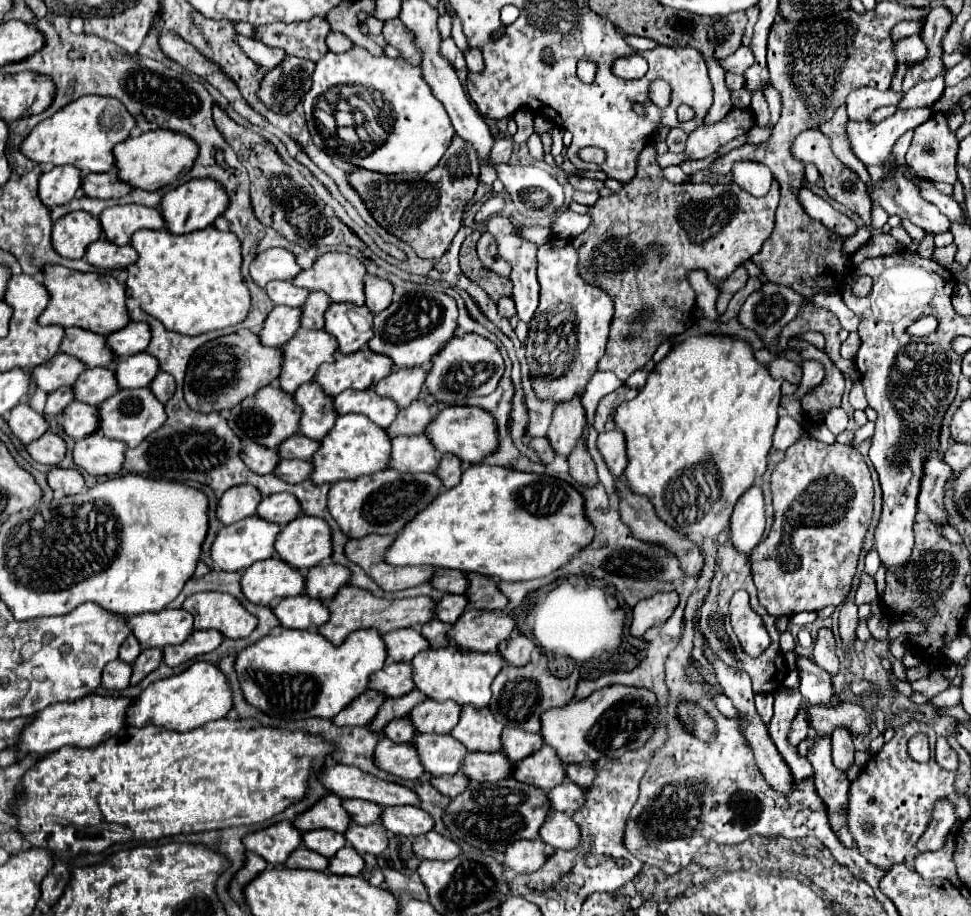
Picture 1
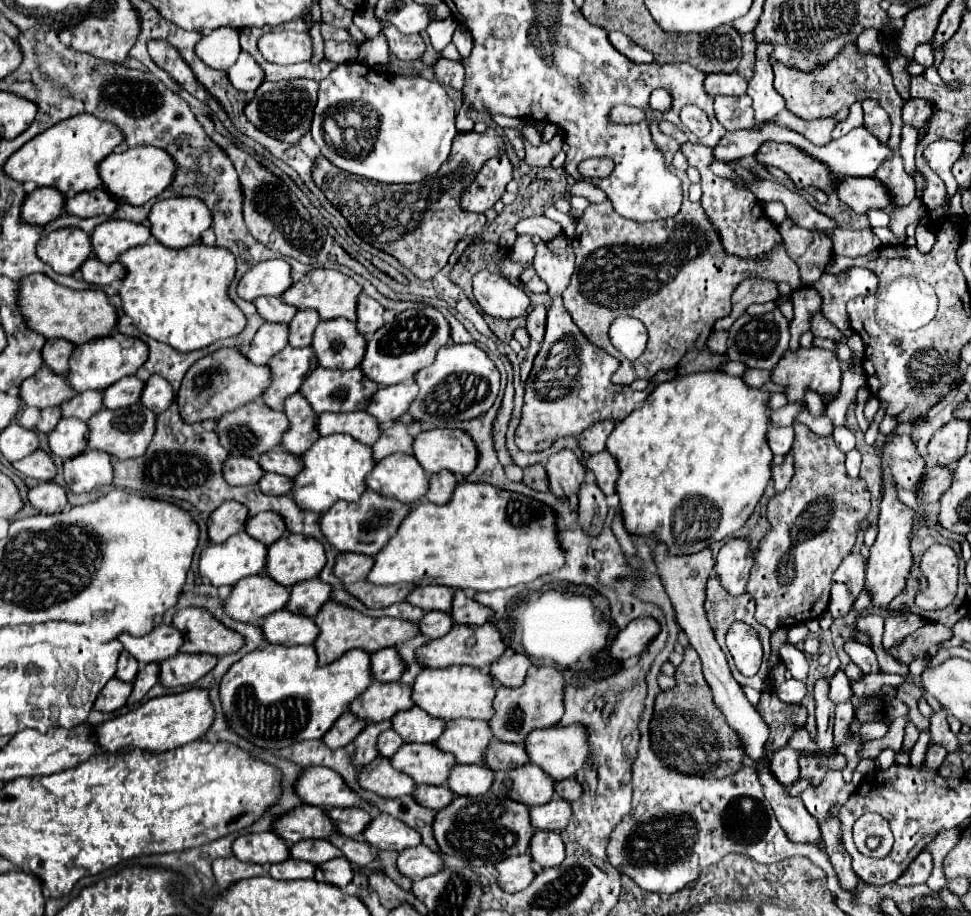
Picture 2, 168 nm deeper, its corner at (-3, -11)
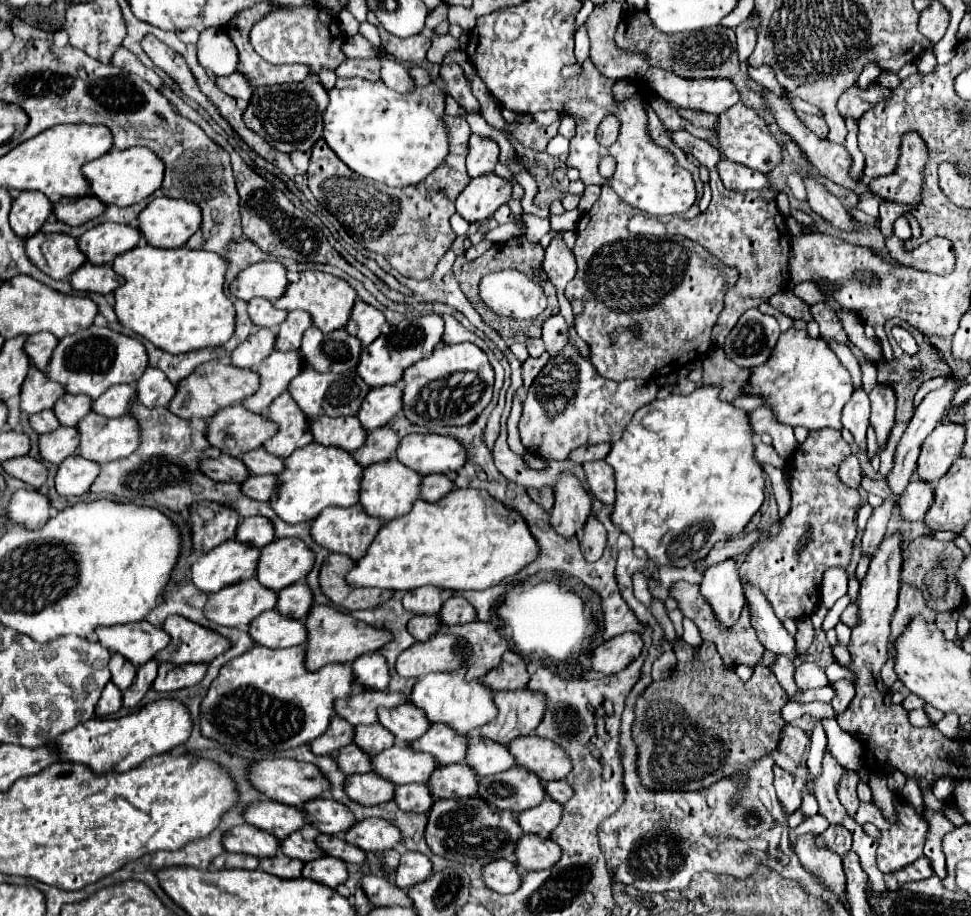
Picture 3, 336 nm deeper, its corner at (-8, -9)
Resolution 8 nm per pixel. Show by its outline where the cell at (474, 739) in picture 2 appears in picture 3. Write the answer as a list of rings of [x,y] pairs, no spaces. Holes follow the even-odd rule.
[[[429,725],[431,729],[425,731],[417,741],[407,743],[413,751],[429,753],[435,757],[437,765],[453,765],[453,763],[465,763],[465,747],[467,737],[459,737],[449,729],[447,725]]]

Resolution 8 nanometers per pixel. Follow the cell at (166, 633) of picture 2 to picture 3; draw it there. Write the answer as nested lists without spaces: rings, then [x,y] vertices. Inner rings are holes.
[[[149,621],[101,627],[97,629],[95,637],[105,649],[123,655],[135,667],[153,659],[157,651],[169,645],[169,635],[161,627],[151,625]]]

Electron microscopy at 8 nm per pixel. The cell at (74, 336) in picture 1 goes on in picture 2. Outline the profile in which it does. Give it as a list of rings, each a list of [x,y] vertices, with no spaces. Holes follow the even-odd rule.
[[[50,339],[46,341],[44,349],[42,349],[42,357],[46,367],[50,367],[54,373],[58,375],[68,375],[68,367],[70,367],[70,357],[74,353],[76,345],[68,343],[66,339]]]

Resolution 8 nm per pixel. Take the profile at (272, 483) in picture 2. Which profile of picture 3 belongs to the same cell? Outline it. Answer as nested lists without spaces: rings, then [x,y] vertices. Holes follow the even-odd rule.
[[[251,475],[241,483],[241,491],[255,501],[269,501],[271,493],[277,489],[277,477],[273,475]]]

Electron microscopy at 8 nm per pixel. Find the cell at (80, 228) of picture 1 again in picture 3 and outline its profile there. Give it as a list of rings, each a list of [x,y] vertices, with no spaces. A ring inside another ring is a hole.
[[[35,233],[25,241],[25,255],[45,275],[63,281],[85,263],[77,239],[63,233]]]

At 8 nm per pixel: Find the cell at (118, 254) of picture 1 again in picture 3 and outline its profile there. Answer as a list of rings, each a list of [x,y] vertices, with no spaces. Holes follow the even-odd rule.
[[[85,263],[81,265],[69,279],[71,287],[75,291],[89,291],[89,293],[113,293],[121,279],[119,275],[113,271],[111,265],[91,265]]]

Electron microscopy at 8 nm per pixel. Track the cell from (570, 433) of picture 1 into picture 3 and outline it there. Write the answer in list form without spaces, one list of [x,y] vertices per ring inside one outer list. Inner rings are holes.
[[[565,473],[555,485],[555,507],[551,511],[551,527],[565,539],[579,535],[591,515],[591,497],[575,475]]]

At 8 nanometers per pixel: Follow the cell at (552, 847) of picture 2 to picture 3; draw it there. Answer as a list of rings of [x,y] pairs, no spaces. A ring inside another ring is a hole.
[[[523,835],[517,841],[515,849],[515,865],[521,871],[539,871],[553,867],[561,857],[561,849],[547,837],[537,835]]]

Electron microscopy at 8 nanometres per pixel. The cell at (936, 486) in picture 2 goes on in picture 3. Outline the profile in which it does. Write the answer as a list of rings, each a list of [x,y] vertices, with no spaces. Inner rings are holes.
[[[911,481],[899,499],[899,513],[905,521],[919,521],[933,501],[933,489],[925,481]]]

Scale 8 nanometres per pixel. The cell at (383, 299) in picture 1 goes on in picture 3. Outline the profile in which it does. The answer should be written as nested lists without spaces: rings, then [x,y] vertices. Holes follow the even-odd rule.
[[[357,299],[353,305],[353,313],[349,317],[349,325],[345,325],[345,331],[357,337],[363,347],[367,347],[381,335],[383,323],[385,323],[385,317],[381,311]]]

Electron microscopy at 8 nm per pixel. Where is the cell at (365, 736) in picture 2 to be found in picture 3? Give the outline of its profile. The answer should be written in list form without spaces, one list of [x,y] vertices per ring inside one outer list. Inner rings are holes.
[[[353,743],[347,745],[345,749],[339,751],[339,755],[335,757],[335,761],[339,763],[339,769],[345,773],[345,775],[353,775],[353,773],[367,773],[371,767],[369,767],[369,757],[367,753],[361,753],[361,749]]]

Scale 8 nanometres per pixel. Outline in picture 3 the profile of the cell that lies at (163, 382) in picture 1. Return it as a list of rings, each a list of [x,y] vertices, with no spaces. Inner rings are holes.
[[[147,367],[141,379],[137,381],[137,401],[145,407],[165,407],[173,395],[173,383],[159,369]]]

